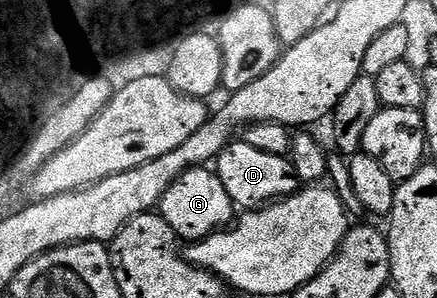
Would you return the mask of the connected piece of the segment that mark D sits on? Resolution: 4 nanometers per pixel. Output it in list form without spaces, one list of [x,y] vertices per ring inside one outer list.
[[[241,141],[227,144],[227,148],[215,160],[213,170],[239,209],[258,209],[295,194],[301,187],[288,156],[261,153],[261,149],[253,149],[253,145],[245,145]]]

